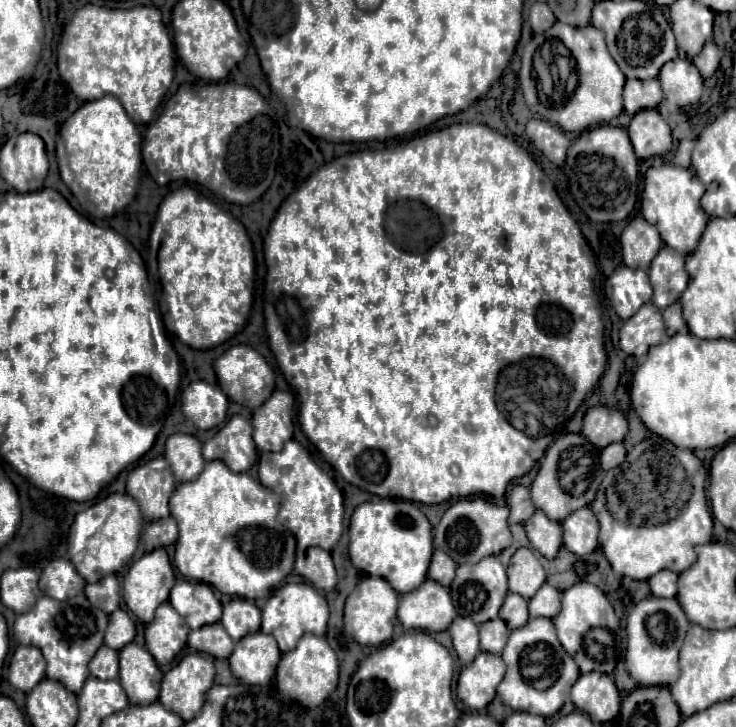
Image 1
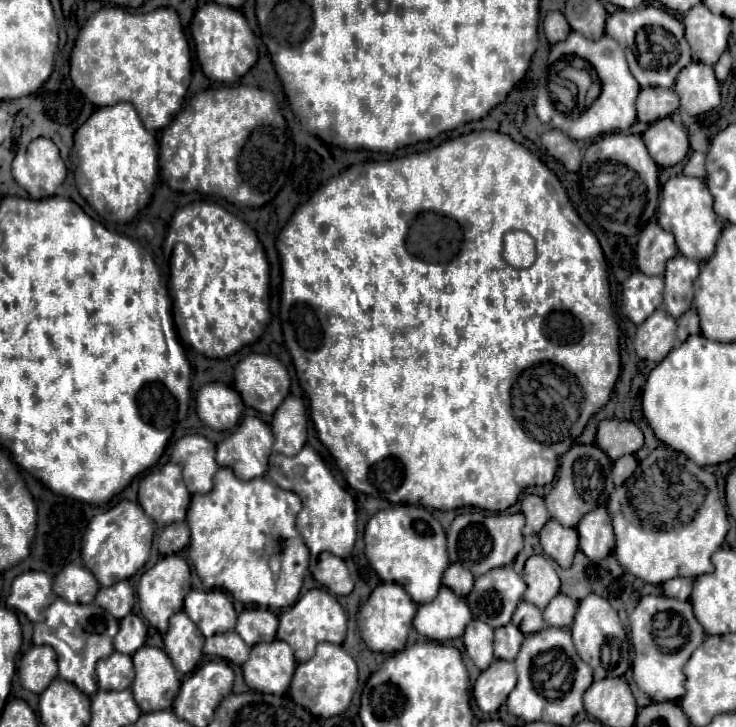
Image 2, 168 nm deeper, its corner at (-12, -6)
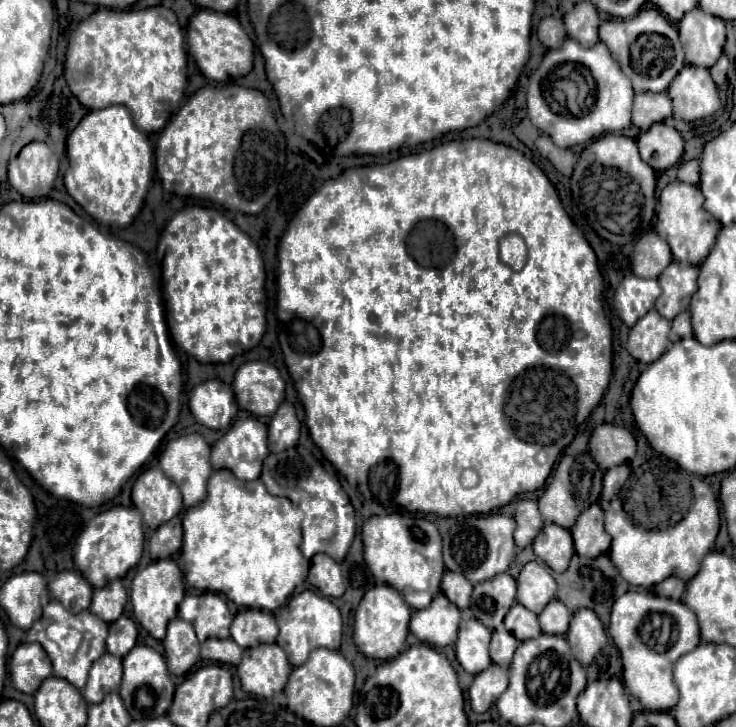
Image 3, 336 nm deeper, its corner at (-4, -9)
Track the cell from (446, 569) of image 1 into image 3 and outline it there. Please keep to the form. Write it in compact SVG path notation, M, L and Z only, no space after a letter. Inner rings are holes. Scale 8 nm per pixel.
M444 571L442 579L442 593L456 603L456 607L466 609L470 605L470 595L472 595L472 583L464 579L464 575L456 575L454 571Z

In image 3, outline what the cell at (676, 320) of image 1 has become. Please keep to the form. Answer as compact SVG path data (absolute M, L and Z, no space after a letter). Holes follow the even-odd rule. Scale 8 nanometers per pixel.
M682 311L674 321L672 321L672 331L670 331L670 337L672 341L680 341L684 337L690 337L692 335L692 325L690 325L690 313L688 311Z

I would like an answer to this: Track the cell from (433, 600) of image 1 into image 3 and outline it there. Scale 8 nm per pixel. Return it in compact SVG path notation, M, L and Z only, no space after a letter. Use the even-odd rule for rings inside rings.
M438 593L426 609L412 613L410 631L424 643L446 647L456 641L460 625L460 609L448 601L444 593Z

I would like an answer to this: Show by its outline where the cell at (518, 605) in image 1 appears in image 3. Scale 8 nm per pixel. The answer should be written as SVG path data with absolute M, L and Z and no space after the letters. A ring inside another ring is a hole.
M514 603L510 607L510 611L508 611L506 619L504 619L504 625L520 641L528 641L528 639L534 639L536 635L542 635L536 613L528 611L520 603Z

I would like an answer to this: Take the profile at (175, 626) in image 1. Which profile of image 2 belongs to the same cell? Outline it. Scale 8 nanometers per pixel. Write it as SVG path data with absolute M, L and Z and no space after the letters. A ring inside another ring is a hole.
M176 612L170 620L170 630L164 636L164 650L176 664L176 670L186 674L192 672L202 656L204 636L198 626L188 618L186 612Z

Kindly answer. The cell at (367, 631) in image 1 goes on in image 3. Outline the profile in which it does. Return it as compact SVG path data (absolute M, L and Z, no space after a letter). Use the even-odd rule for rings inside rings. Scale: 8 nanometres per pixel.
M388 585L372 587L362 597L354 615L354 643L366 657L372 659L396 657L404 647L408 635L408 621L410 621L410 605L394 587Z

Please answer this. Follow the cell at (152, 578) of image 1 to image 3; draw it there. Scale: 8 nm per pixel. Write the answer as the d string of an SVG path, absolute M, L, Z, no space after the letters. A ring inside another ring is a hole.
M172 559L152 561L148 567L140 569L130 587L134 621L138 621L138 625L146 629L154 639L164 639L166 625L172 617L176 617L182 599L184 599L184 579L180 567Z

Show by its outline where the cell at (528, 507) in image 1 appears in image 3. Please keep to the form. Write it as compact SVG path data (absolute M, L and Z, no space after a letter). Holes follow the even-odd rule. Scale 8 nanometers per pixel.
M532 499L518 501L514 517L516 517L516 523L518 523L516 533L514 533L514 541L516 541L518 547L528 547L544 525L540 511L536 507L536 501L532 501Z

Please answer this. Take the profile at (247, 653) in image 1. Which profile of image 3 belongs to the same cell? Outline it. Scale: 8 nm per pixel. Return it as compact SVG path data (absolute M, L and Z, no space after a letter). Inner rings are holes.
M276 643L246 649L242 663L238 665L242 691L258 697L272 697L282 691L290 671L292 665Z

